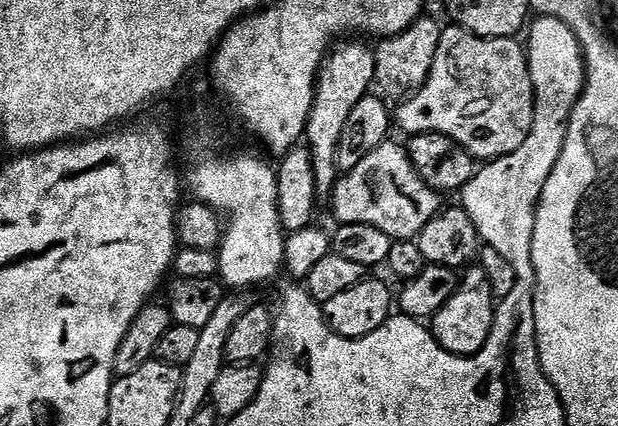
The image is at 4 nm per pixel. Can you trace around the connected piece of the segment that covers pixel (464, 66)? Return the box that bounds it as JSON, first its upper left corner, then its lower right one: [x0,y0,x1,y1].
[396,24,534,160]

